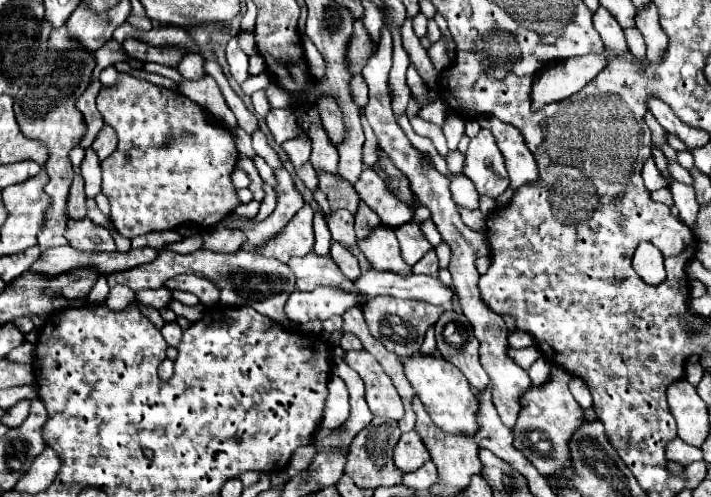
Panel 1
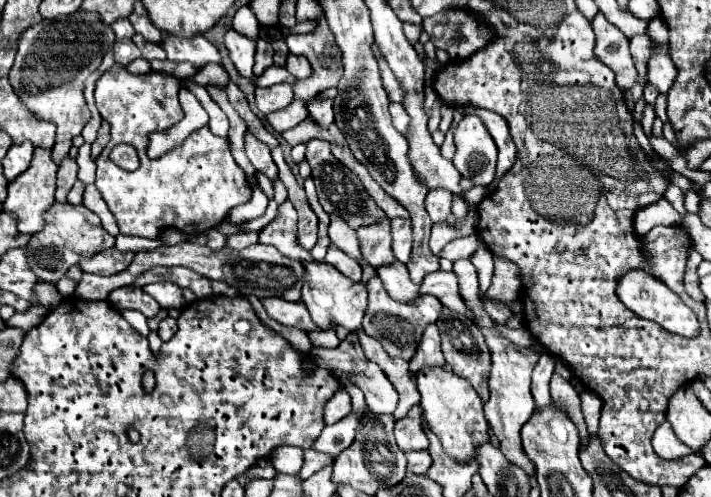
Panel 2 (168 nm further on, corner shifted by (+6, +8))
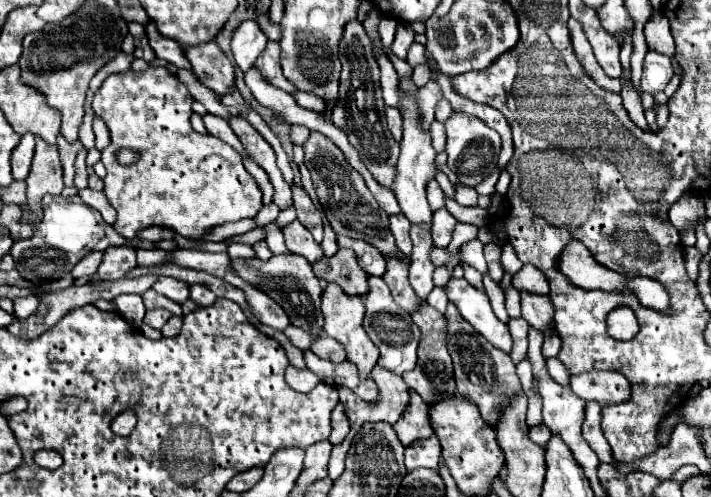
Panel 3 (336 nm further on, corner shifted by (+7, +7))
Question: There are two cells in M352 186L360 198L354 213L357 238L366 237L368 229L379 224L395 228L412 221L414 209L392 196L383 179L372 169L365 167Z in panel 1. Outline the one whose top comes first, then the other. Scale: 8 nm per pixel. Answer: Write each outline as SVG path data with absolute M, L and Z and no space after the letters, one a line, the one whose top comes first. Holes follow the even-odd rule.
M364 168L359 179L352 185L359 198L381 219L382 224L395 228L403 223L412 221L414 209L392 196L383 179L370 168Z
M359 200L357 206L357 211L354 213L354 219L356 223L354 224L354 229L356 231L357 238L366 237L368 234L368 229L382 224L381 219L375 211L371 210L365 201Z

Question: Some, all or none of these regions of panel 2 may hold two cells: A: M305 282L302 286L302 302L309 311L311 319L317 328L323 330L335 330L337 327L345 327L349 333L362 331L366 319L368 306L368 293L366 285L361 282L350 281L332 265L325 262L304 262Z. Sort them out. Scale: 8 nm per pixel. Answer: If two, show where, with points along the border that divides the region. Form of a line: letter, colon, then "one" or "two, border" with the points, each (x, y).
A: one

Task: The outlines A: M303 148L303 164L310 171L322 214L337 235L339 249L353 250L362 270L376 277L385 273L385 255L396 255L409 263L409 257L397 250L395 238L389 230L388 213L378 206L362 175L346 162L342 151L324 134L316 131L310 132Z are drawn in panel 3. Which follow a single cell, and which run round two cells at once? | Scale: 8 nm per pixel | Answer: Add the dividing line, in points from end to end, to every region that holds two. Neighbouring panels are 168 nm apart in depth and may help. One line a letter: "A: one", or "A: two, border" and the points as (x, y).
A: two, border (337, 235), (343, 234), (364, 239), (384, 255)

